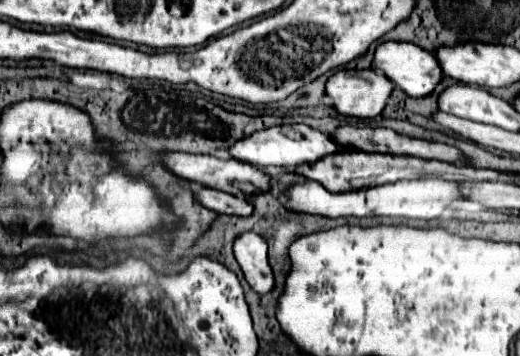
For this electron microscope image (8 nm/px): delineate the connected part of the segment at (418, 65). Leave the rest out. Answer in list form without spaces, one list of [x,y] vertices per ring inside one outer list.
[[[406,41],[380,43],[374,51],[372,67],[376,71],[382,71],[396,87],[400,87],[404,93],[408,93],[412,97],[424,97],[424,95],[432,93],[434,87],[442,79],[442,69],[438,67],[438,61],[434,59],[434,55],[422,47],[418,47],[414,43],[406,43]]]

